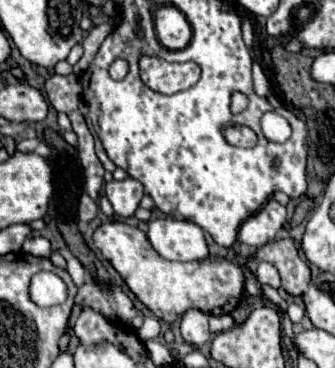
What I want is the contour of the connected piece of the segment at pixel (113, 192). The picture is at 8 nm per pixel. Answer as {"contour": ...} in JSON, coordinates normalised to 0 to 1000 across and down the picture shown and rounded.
{"contour":[[[376,484],[364,495],[340,489],[328,500],[316,500],[310,527],[322,533],[328,554],[340,560],[340,576],[358,592],[394,592],[430,522],[424,522],[424,500],[400,484]]]}

